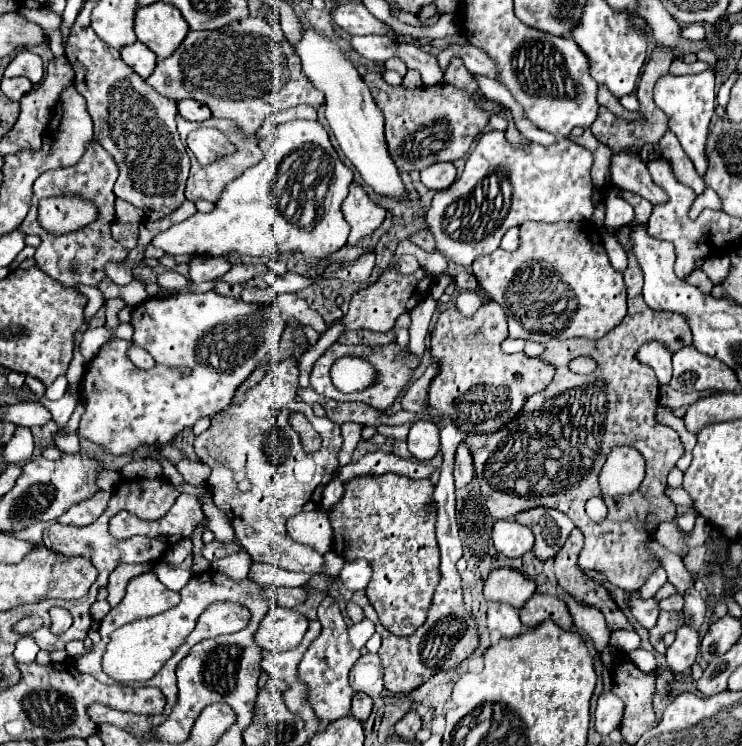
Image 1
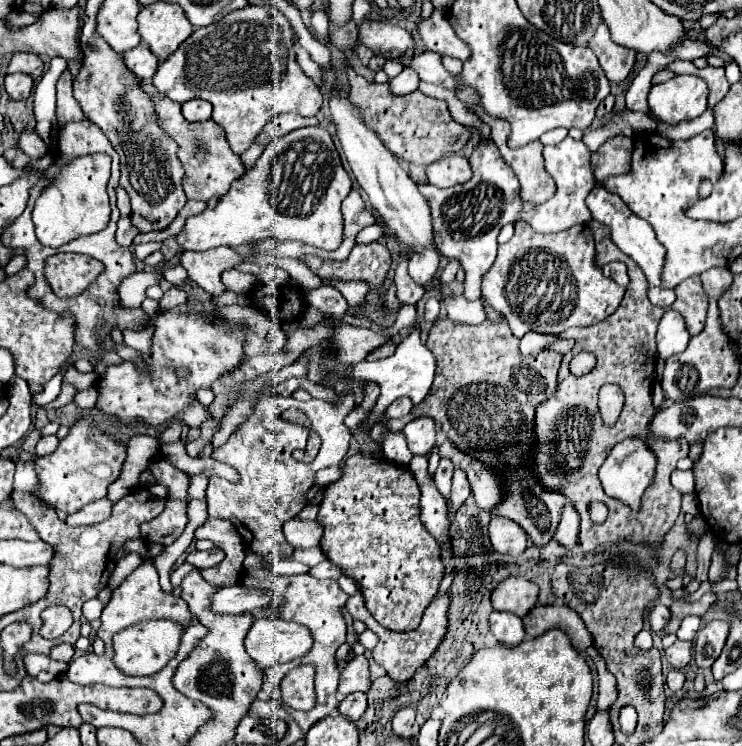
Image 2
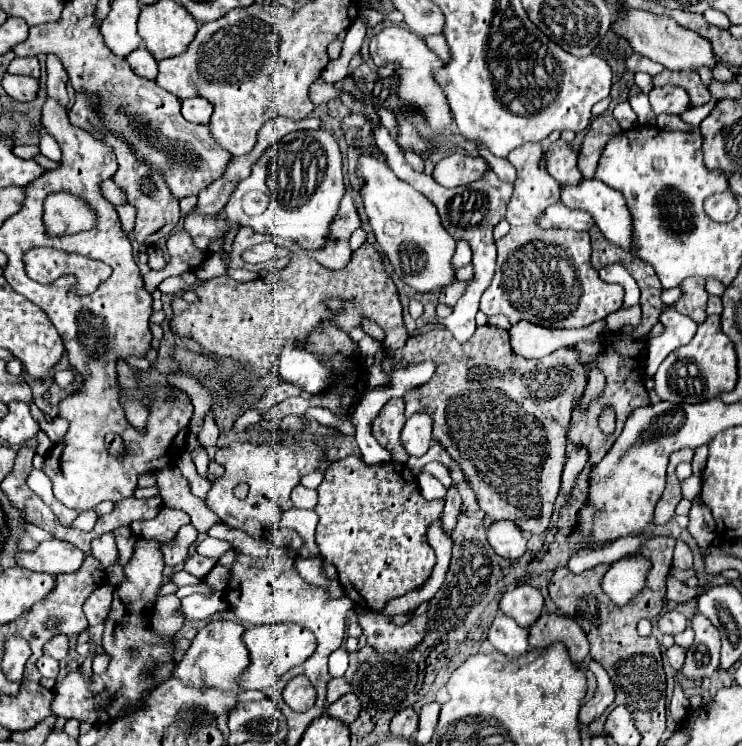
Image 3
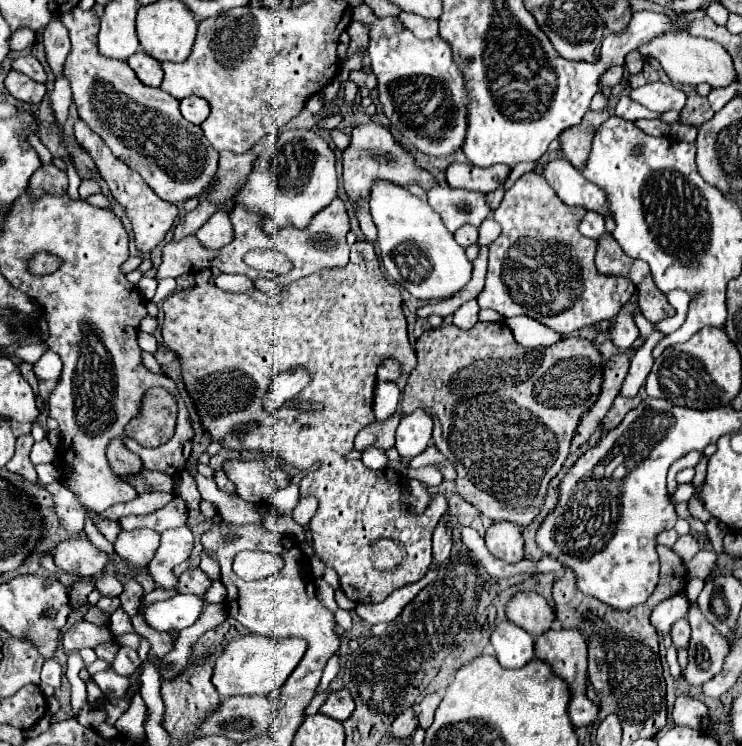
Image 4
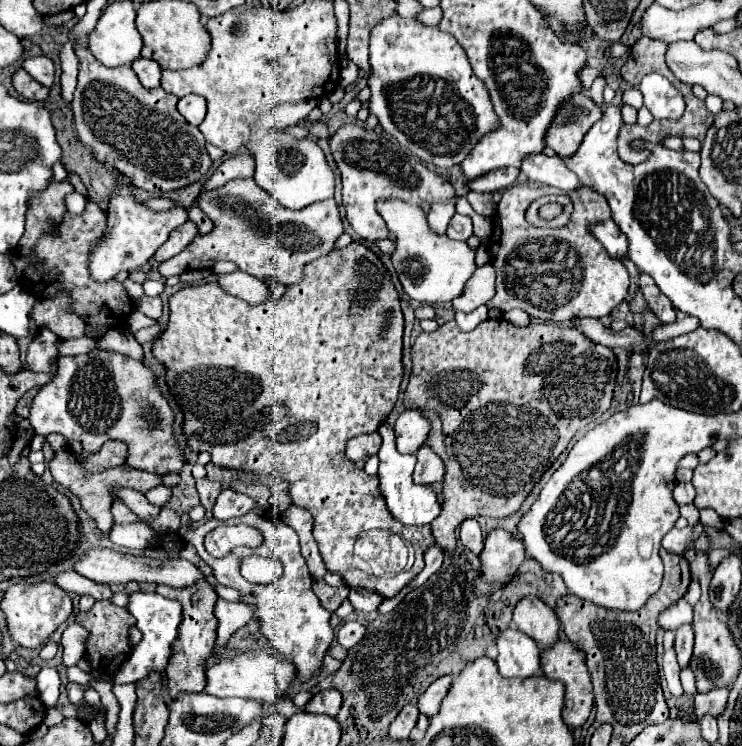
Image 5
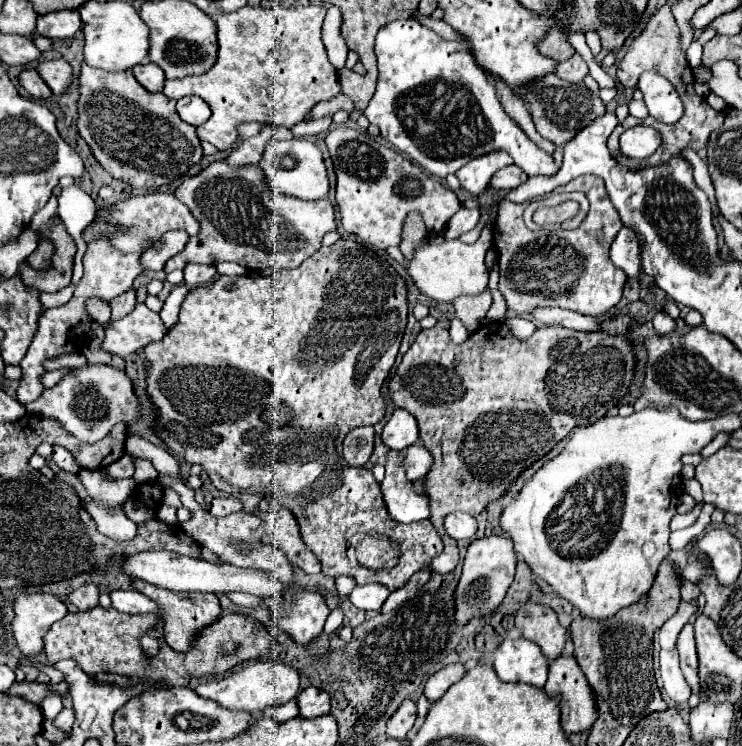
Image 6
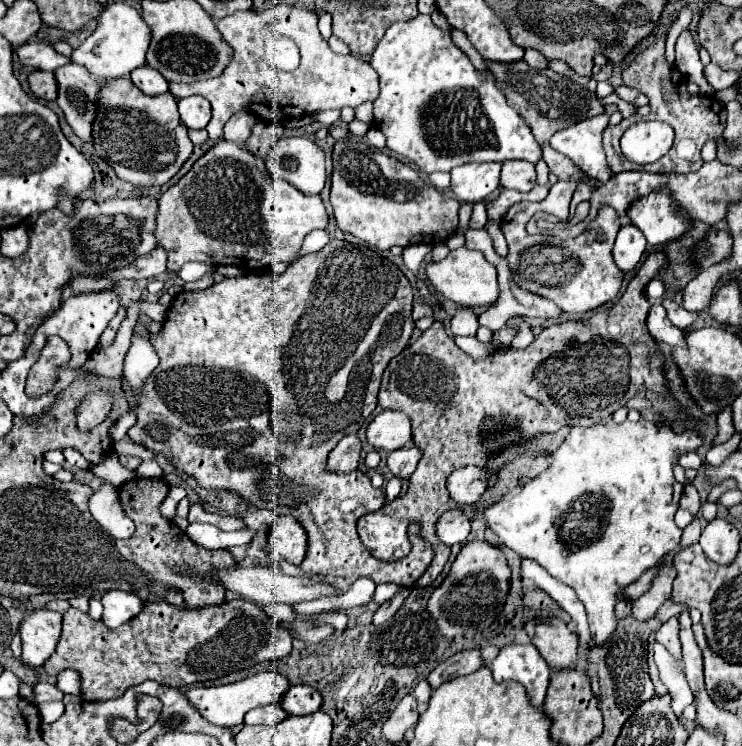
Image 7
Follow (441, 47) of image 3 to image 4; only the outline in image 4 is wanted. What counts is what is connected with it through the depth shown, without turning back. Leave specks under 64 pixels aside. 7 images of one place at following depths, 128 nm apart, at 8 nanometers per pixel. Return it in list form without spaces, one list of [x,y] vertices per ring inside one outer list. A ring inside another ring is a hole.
[[[402,12],[402,22],[408,30],[412,30],[418,38],[434,38],[438,36],[438,20],[424,20],[422,16],[412,16],[410,12]]]

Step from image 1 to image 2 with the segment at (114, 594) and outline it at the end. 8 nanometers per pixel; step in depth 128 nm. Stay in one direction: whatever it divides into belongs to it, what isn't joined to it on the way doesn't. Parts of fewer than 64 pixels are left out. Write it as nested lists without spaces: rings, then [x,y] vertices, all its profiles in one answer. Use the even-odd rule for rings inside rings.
[[[134,552],[122,556],[122,558],[118,560],[118,564],[116,564],[112,576],[110,576],[110,582],[108,582],[110,588],[116,588],[116,586],[124,580],[124,576],[128,576],[140,562],[142,562],[142,558],[140,558],[138,554],[134,554]]]

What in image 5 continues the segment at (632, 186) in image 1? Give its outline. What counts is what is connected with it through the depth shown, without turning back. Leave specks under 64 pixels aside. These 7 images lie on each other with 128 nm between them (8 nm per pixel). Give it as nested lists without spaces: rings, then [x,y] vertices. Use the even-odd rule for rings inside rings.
[[[576,92],[572,100],[564,100],[564,104],[560,104],[560,112],[552,118],[546,132],[546,146],[554,148],[558,156],[572,156],[584,134],[594,122],[600,120],[600,116],[602,108],[592,102],[586,92]]]

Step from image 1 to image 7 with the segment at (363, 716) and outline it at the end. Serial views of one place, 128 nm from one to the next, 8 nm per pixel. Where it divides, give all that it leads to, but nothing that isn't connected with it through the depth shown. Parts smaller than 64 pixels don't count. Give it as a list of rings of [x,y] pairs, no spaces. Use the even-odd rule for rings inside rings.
[[[302,684],[292,686],[292,690],[288,690],[280,702],[284,712],[300,714],[300,716],[316,712],[320,704],[322,704],[322,696],[312,686],[302,686]]]

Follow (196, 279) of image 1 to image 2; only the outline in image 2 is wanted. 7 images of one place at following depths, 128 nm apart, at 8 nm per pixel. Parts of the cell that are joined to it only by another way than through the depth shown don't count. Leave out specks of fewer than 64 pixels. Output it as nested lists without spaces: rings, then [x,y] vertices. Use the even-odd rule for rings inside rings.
[[[228,270],[222,274],[222,282],[228,286],[228,290],[232,292],[250,292],[250,288],[256,284],[256,276],[254,274],[244,274],[244,272],[238,272],[238,270]]]

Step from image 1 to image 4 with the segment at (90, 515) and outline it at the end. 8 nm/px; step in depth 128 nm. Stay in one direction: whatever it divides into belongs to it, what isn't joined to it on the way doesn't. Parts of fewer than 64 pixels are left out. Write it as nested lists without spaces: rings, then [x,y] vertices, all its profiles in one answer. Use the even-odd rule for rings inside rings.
[[[105,572],[97,578],[96,589],[102,596],[119,596],[123,592],[122,584],[115,577],[107,577]]]

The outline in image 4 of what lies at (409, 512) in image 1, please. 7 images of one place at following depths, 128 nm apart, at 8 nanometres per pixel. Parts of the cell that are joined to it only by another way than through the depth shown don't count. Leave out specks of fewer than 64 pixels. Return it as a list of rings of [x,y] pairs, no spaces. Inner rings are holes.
[[[358,240],[352,244],[350,262],[344,268],[322,268],[320,272],[288,284],[280,296],[266,296],[260,290],[250,294],[224,292],[210,280],[208,270],[202,270],[198,272],[196,286],[170,294],[164,300],[162,310],[162,344],[178,356],[182,382],[198,410],[202,428],[212,442],[222,442],[222,448],[228,450],[274,454],[284,464],[296,470],[306,470],[306,490],[300,490],[300,496],[314,496],[318,500],[318,510],[310,522],[312,546],[326,566],[336,570],[344,594],[354,602],[382,602],[396,588],[418,582],[430,568],[432,532],[440,516],[446,512],[446,498],[442,494],[432,498],[428,512],[420,516],[406,514],[398,502],[402,488],[398,472],[392,472],[390,468],[368,470],[362,460],[350,460],[348,464],[346,458],[358,430],[376,420],[372,416],[372,400],[376,372],[382,362],[400,362],[404,376],[408,376],[416,366],[416,354],[406,334],[400,290],[384,278],[374,246]],[[288,368],[304,368],[312,380],[294,398],[294,404],[282,404],[274,412],[264,410],[264,392],[268,392],[272,376],[286,372]],[[304,402],[318,402],[322,404],[322,410],[302,412],[300,404]],[[374,538],[392,538],[402,542],[408,558],[398,568],[376,568],[370,560]]]

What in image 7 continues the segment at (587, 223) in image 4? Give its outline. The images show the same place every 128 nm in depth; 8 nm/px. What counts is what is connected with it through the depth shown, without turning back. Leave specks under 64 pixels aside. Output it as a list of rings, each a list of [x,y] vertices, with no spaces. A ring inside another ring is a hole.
[[[632,224],[622,226],[616,238],[616,244],[614,244],[614,262],[620,266],[620,270],[624,272],[634,270],[644,250],[646,250],[644,234]],[[653,279],[646,286],[646,296],[649,298],[659,298],[666,293],[666,288],[663,282]]]

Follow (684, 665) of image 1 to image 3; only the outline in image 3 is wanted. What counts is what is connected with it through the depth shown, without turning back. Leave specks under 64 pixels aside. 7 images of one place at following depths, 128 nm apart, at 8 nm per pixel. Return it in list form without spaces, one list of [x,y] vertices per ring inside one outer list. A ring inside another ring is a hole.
[[[674,644],[672,648],[668,648],[668,650],[666,650],[666,657],[668,662],[670,662],[670,666],[672,666],[674,670],[680,670],[680,668],[682,668],[682,664],[684,664],[684,658],[686,658],[686,650]]]

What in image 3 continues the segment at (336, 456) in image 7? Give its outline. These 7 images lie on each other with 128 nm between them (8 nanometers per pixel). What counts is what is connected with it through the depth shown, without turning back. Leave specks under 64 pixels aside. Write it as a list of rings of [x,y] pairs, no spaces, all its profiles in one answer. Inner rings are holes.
[[[390,400],[388,404],[384,404],[376,420],[372,420],[372,436],[392,454],[394,462],[402,464],[406,464],[410,458],[400,442],[400,430],[404,422],[404,400]]]

